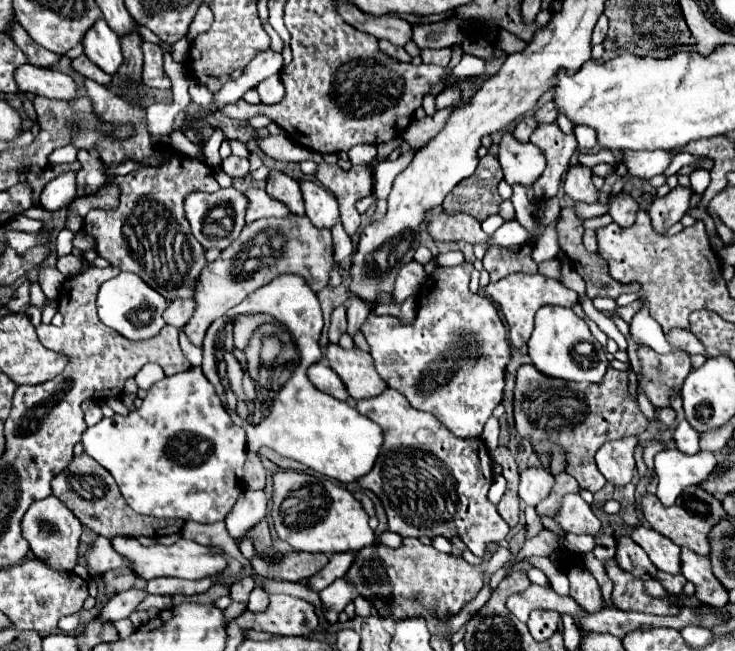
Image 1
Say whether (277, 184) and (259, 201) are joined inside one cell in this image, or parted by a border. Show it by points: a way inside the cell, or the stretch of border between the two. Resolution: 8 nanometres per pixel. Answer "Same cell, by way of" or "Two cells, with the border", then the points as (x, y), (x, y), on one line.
Two cells, with the border (266, 190), (271, 198), (287, 206), (290, 210), (290, 215)

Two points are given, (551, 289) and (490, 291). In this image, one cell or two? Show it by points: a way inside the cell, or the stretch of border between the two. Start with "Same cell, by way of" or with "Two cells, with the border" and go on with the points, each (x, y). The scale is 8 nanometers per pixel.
Same cell, by way of (521, 290)

